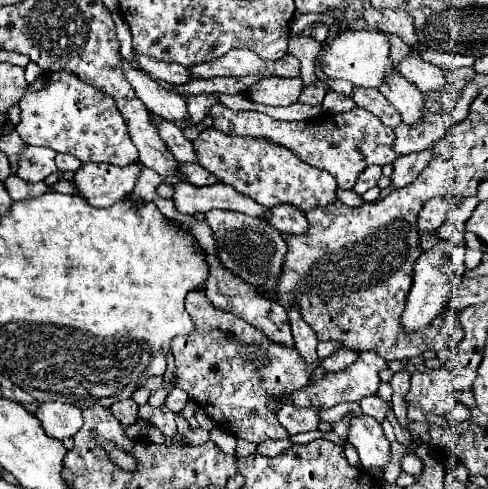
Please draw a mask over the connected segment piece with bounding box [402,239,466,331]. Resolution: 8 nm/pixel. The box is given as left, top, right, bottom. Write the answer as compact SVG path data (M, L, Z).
M440 239L432 249L420 255L414 265L414 285L410 289L408 303L402 315L402 327L406 331L424 331L432 323L432 319L442 311L444 303L448 301L448 295L452 293L452 287L456 285L456 279L462 279L466 271L464 251L466 245L458 245L450 239Z

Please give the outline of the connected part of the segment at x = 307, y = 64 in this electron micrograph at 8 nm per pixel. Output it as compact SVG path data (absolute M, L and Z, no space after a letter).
M290 35L288 39L288 53L296 55L302 63L302 83L304 87L312 87L316 85L318 77L314 73L314 57L320 53L320 43L314 41L312 37L304 37L304 35Z

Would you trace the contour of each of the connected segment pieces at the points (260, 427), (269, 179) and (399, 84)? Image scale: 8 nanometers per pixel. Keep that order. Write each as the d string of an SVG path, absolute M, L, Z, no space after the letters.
M204 291L186 295L186 311L196 331L172 339L178 387L184 389L222 431L232 433L236 439L252 443L286 439L288 433L280 427L276 415L268 411L266 403L272 395L286 395L308 385L310 369L300 353L286 345L272 343L250 323L212 307Z
M206 127L200 137L194 141L194 149L198 155L198 163L208 169L210 173L214 173L222 183L232 185L240 195L246 195L250 199L254 199L258 205L264 207L274 207L276 203L292 203L296 207L300 207L300 211L310 211L312 207L326 207L332 201L336 201L336 179L322 169L316 169L308 163L304 163L302 159L298 159L290 149L286 149L284 145L272 143L268 139L256 139L256 137L234 137L234 135L226 135L214 127Z
M394 69L378 89L398 109L404 123L418 123L422 119L422 93L400 71Z

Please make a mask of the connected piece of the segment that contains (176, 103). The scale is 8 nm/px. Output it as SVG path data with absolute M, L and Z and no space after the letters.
M122 59L122 67L124 67L124 77L132 85L136 97L148 107L148 111L152 111L168 121L188 119L186 101L182 99L182 95L160 87L156 81L146 77L140 69L132 67L126 59Z

